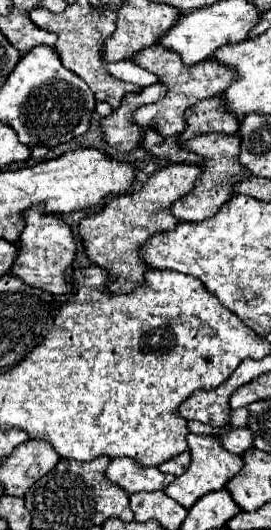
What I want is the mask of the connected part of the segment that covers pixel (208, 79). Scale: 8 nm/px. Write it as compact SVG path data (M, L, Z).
M153 44L145 50L139 50L139 54L135 54L131 60L137 66L143 66L151 74L155 74L159 78L159 82L167 86L167 94L163 100L155 102L155 104L141 106L133 112L133 122L137 126L153 128L163 138L169 138L173 134L181 134L183 132L183 112L203 98L219 96L231 84L231 78L235 78L235 74L231 74L231 70L223 70L223 66L219 66L217 62L205 60L195 66L183 66L183 62L179 62L179 54L171 54L169 50L163 50L163 46L157 46L157 44Z

